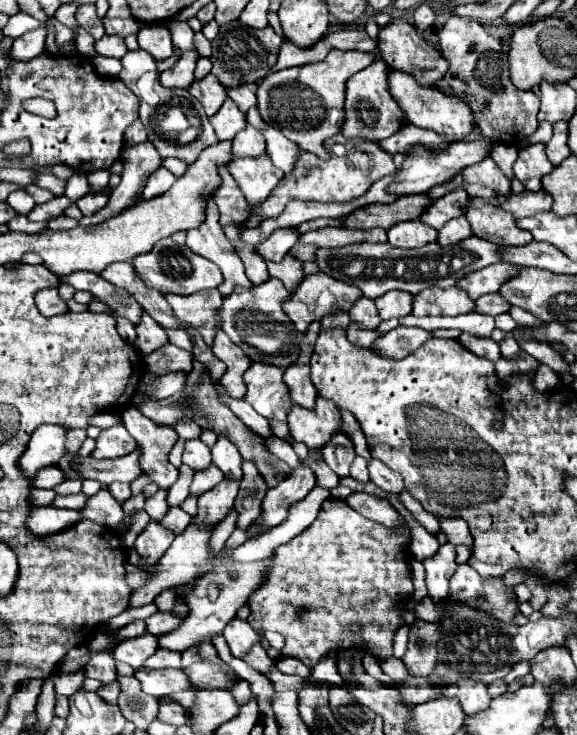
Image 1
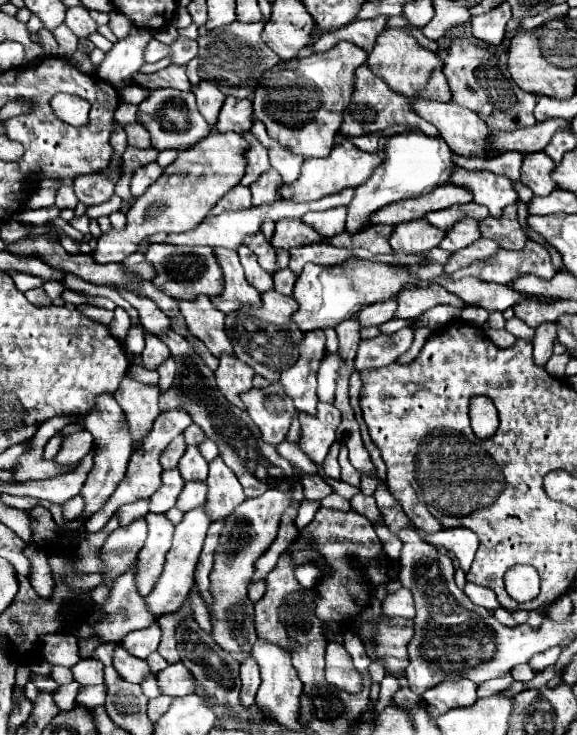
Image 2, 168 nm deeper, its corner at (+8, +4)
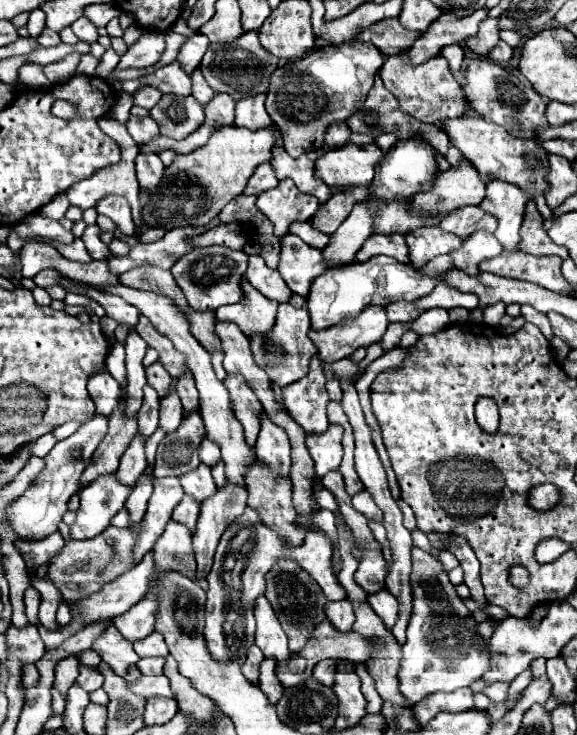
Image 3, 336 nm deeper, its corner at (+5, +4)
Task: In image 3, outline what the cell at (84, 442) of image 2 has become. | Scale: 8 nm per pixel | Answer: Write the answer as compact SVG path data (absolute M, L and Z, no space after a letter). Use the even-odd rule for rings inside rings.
M94 417L86 421L74 435L70 435L64 441L58 441L54 449L46 455L46 469L40 473L40 477L32 483L30 489L24 491L22 497L18 497L8 513L8 523L20 537L32 537L32 539L44 539L58 531L58 523L62 521L64 513L68 511L66 503L68 499L80 489L80 475L90 465L94 449L100 445L104 435L108 433L108 419Z

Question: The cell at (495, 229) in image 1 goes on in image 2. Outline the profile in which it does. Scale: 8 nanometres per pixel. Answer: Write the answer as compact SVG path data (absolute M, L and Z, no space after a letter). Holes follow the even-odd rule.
M509 205L503 213L503 217L487 217L481 221L481 235L485 239L497 241L501 249L519 251L527 243L527 235L523 233L519 221L517 221L517 205Z

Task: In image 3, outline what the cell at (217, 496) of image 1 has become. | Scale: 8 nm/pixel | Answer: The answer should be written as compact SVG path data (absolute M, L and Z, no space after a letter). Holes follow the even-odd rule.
M158 587L148 591L144 595L144 599L140 603L136 603L136 607L132 607L124 615L116 617L114 625L128 641L136 641L154 631L156 613L158 613Z

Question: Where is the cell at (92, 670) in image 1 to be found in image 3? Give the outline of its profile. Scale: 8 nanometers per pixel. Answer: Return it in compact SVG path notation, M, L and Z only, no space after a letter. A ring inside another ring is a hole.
M82 665L76 683L78 683L82 689L86 689L86 691L90 693L90 691L102 687L104 677L102 677L102 673L98 671L98 667L86 667L86 665Z

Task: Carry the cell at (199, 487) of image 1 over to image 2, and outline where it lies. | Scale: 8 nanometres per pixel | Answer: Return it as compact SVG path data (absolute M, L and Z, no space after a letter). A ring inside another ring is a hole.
M191 481L185 483L179 499L177 499L177 509L187 513L193 507L201 507L205 503L205 495L207 495L207 485L201 481Z

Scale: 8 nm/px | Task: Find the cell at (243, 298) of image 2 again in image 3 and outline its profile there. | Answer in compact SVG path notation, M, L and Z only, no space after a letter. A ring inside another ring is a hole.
M246 279L240 281L244 297L236 305L218 307L216 319L218 321L232 321L236 323L244 335L266 335L272 329L272 323L276 319L276 301L266 299L260 295Z

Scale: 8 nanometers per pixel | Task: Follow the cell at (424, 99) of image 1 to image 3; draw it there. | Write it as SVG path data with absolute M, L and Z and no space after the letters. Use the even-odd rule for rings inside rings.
M462 115L458 119L446 119L444 131L450 143L454 143L454 147L460 149L462 157L468 159L482 175L492 175L496 179L514 183L530 195L544 191L546 187L544 175L548 171L548 159L546 159L548 153L540 149L534 139L518 139L496 123L490 123L482 117L468 117L468 115Z

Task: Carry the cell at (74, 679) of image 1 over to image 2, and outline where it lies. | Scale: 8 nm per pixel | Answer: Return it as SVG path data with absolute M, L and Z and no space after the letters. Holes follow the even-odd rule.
M35 675L33 681L39 691L46 691L47 693L55 693L57 687L59 687L59 685L53 681L51 675L46 677Z

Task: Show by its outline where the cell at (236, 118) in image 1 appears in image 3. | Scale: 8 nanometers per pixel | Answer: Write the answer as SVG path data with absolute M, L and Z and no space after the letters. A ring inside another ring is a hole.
M256 95L256 97L244 97L236 103L236 127L248 127L250 131L266 129L272 125L270 115L264 109L264 99L266 95Z

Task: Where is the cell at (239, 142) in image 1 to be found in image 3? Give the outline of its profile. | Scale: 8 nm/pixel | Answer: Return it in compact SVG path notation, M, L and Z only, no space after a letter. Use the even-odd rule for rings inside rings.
M262 163L256 167L254 175L250 177L246 189L244 189L244 195L260 195L262 191L268 191L272 187L276 187L278 179L276 179L276 173L272 169L270 163Z

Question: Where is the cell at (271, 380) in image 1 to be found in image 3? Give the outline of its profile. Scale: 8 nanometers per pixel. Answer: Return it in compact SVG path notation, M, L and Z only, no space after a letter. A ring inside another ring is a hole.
M266 413L260 415L260 433L254 445L254 453L262 463L274 467L276 471L288 475L290 473L290 441L282 427L270 421Z

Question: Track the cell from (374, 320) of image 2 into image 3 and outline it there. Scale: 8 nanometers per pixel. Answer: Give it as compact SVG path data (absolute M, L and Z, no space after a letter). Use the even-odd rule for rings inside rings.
M368 307L356 319L344 319L328 331L310 331L308 337L318 347L324 363L338 361L352 355L358 347L368 347L382 339L388 327L388 317L384 307Z

